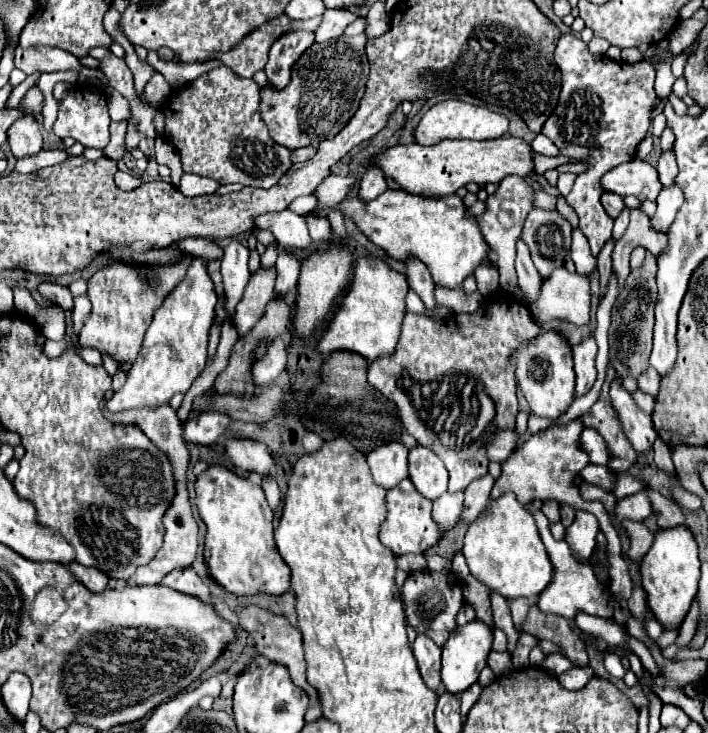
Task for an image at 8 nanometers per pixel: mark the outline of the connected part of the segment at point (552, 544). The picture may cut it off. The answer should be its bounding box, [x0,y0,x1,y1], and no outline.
[532,510,614,619]

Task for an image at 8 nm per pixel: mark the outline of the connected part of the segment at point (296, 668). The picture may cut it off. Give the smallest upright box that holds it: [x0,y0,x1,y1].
[236,606,318,700]

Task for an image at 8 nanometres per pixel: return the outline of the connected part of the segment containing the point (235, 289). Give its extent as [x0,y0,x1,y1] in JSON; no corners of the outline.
[222,240,248,314]

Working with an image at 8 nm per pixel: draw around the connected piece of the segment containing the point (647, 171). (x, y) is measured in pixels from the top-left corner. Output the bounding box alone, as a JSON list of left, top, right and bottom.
[600,158,662,200]

